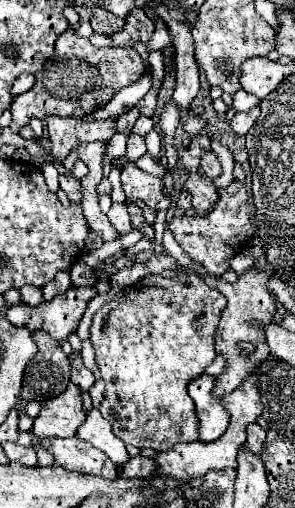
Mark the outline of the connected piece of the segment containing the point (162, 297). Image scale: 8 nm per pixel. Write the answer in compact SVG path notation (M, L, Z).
M183 272L179 278L163 278L159 274L145 276L97 310L91 326L91 342L95 346L101 378L107 386L99 410L123 444L165 452L179 442L199 440L199 418L187 392L187 384L201 376L217 356L215 330L223 306L225 296L219 290L203 284L197 274Z

